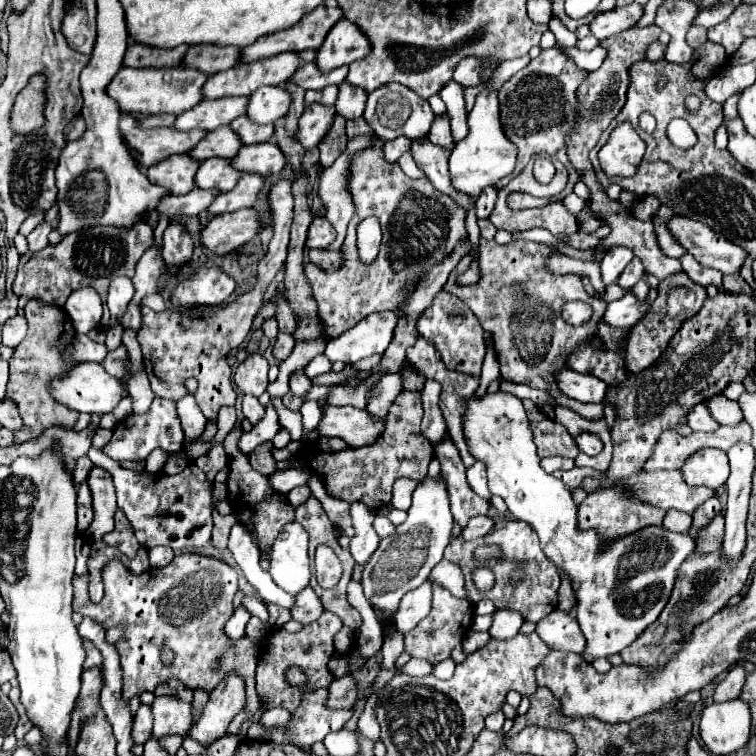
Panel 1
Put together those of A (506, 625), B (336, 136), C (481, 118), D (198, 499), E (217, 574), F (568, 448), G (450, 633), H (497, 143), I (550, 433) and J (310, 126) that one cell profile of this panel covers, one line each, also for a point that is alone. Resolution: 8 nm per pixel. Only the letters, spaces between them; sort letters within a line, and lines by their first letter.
A
B
C H
D
E
F I
G
J

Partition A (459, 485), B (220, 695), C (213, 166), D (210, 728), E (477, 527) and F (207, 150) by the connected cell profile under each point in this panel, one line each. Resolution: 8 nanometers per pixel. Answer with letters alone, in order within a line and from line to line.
A
B D
C
E
F

